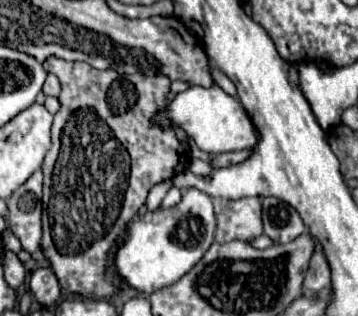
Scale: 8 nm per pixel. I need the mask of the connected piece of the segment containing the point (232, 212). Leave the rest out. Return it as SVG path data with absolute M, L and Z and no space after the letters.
M240 198L228 200L218 212L218 230L216 242L232 240L252 240L262 234L262 206L260 198Z

